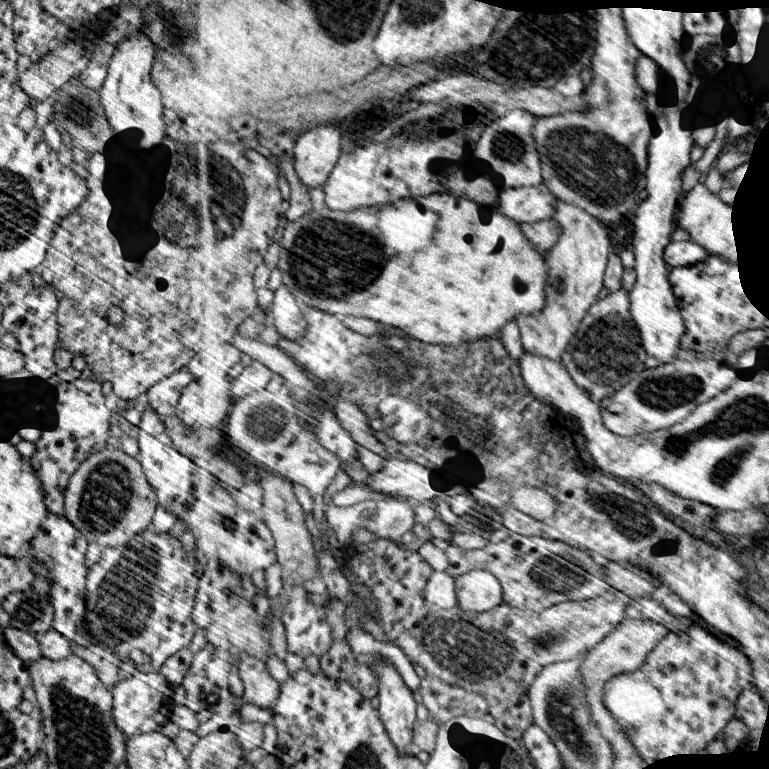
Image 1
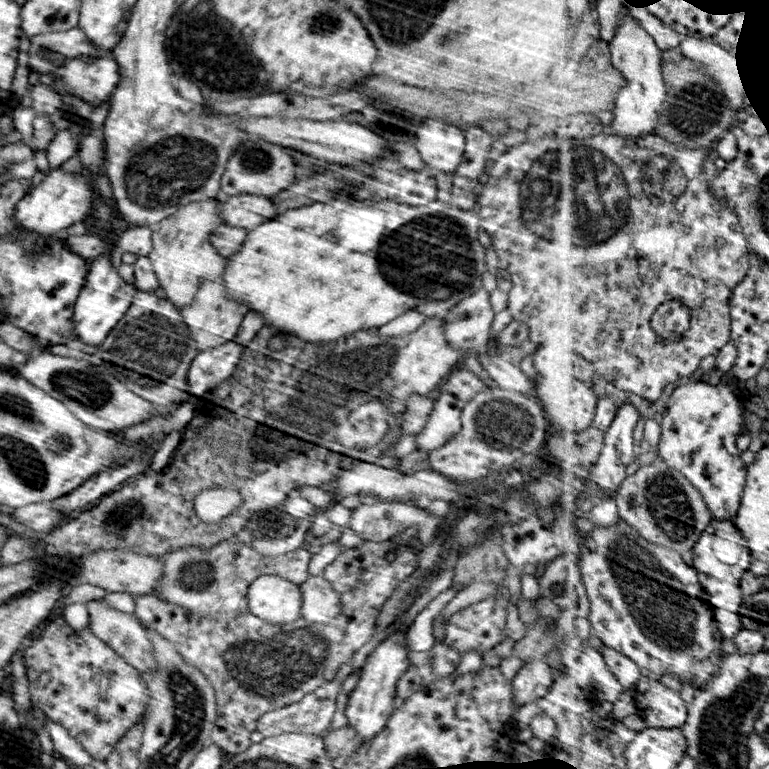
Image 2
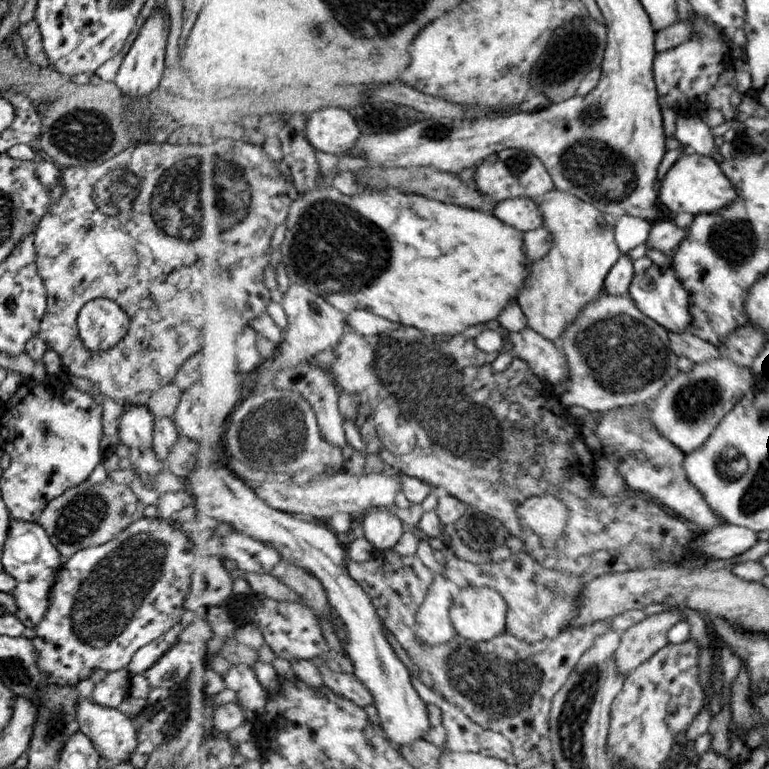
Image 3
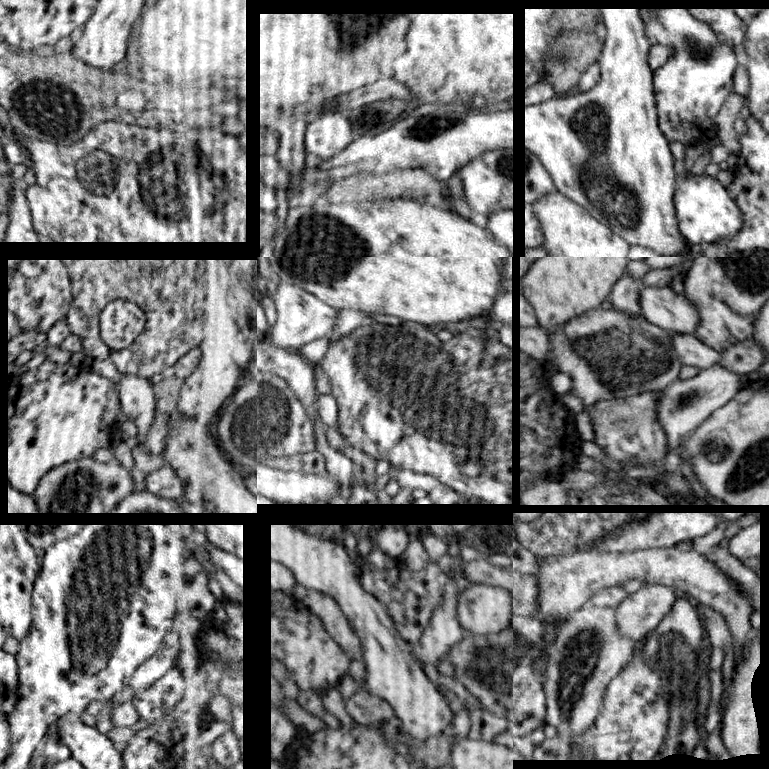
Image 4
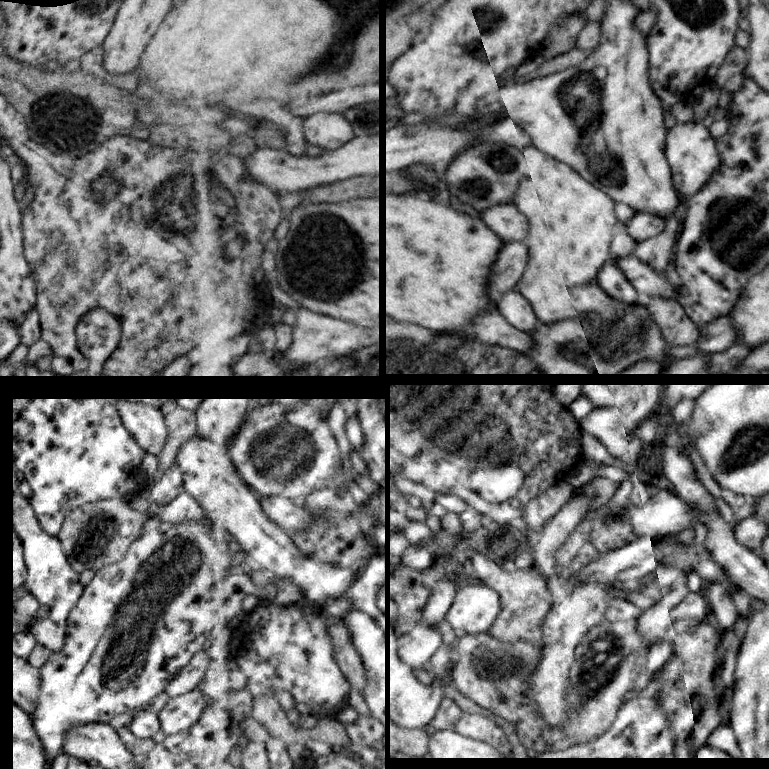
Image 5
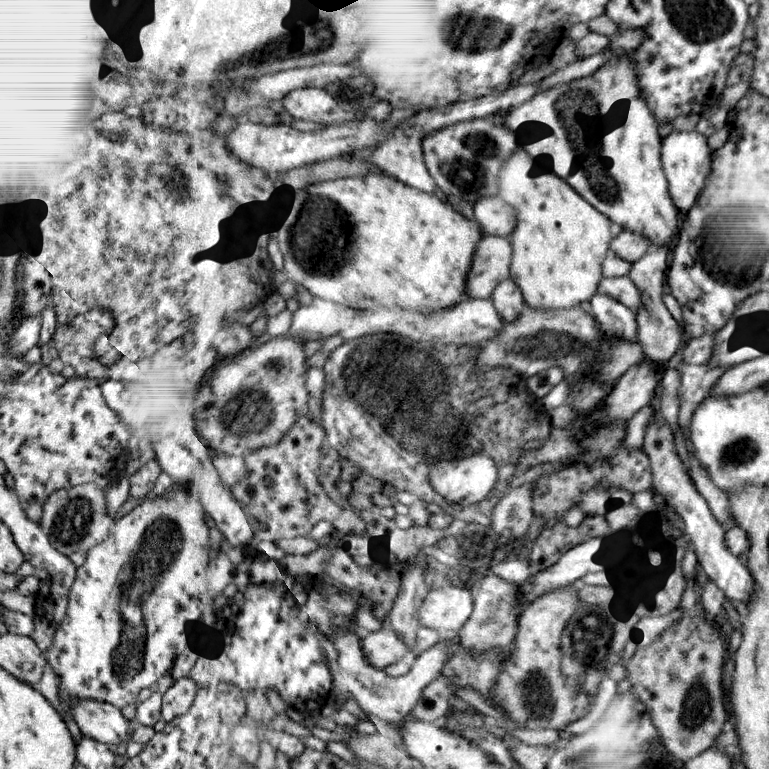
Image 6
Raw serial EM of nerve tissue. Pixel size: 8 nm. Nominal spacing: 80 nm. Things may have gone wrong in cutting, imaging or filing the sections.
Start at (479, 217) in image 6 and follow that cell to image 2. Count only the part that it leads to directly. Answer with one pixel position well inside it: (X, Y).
(244, 213)

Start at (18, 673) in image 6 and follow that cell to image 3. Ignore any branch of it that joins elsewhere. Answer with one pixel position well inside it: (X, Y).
(12, 659)

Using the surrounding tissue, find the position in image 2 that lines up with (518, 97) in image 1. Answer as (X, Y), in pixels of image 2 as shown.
(240, 112)

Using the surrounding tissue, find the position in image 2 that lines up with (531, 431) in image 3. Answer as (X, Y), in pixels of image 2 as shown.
(223, 432)

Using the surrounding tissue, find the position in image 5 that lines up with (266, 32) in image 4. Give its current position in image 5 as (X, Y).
(267, 24)

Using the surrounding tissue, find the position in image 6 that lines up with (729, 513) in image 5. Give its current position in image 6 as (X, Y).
(720, 519)

